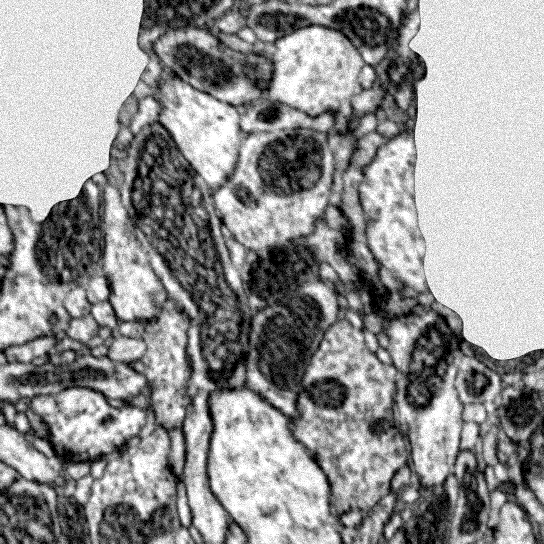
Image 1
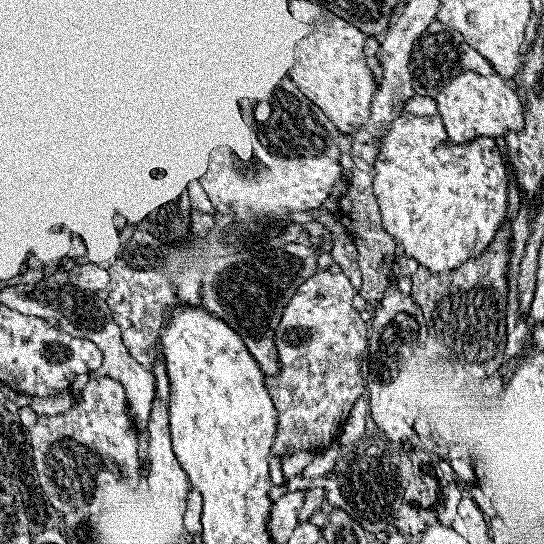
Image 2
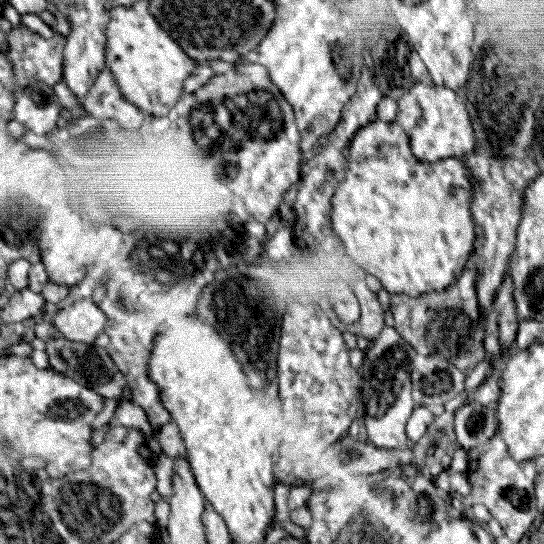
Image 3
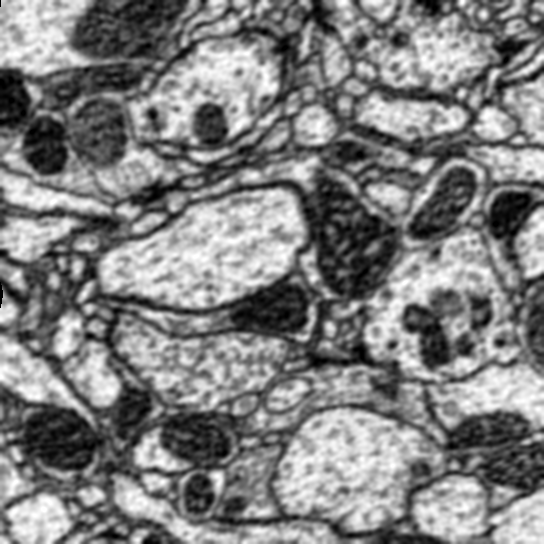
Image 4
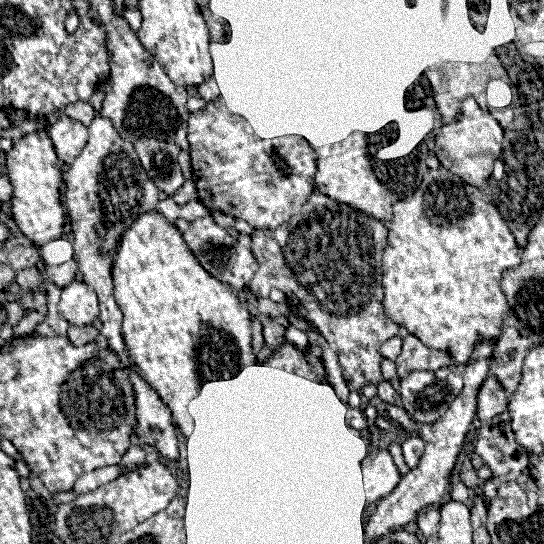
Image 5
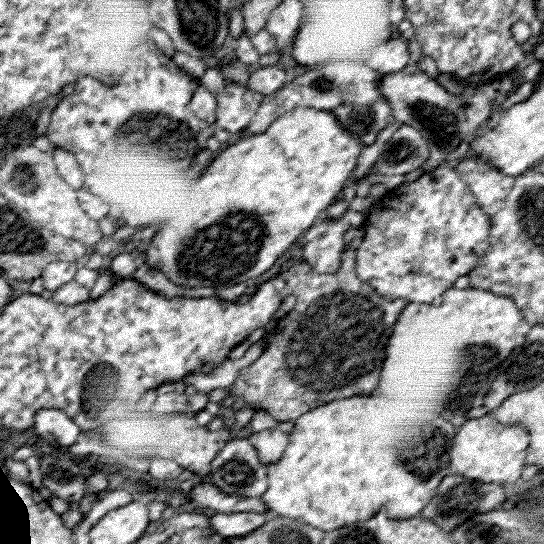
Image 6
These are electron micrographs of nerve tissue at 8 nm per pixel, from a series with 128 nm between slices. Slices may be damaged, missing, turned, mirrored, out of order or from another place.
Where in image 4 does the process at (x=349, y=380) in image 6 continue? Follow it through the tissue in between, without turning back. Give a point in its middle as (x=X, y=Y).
(x=362, y=384)

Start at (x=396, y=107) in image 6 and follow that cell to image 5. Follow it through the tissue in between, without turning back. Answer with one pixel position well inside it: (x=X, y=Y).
(x=144, y=103)

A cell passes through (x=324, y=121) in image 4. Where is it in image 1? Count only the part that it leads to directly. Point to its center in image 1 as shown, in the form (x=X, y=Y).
(x=124, y=349)

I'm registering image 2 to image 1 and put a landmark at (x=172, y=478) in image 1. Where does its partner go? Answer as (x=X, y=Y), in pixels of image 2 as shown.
(x=132, y=432)

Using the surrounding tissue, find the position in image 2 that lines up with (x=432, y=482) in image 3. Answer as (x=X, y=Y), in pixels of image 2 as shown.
(x=432, y=469)

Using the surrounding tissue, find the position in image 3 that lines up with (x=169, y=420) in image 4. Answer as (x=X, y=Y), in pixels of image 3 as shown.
(x=361, y=418)

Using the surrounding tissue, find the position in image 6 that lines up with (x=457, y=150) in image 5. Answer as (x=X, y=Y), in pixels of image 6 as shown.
(x=480, y=437)

